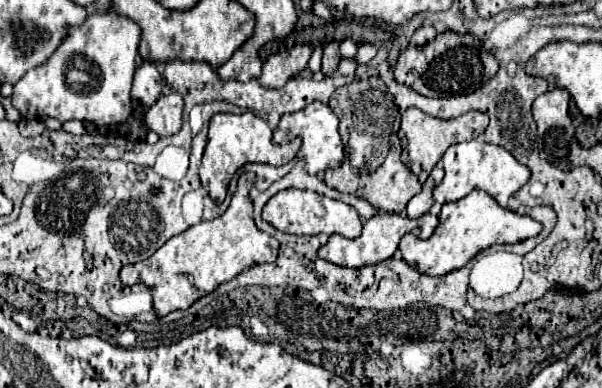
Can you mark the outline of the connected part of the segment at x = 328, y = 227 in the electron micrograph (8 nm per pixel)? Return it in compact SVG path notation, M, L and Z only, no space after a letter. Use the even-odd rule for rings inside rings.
M288 188L288 190L282 190L276 196L272 196L262 210L262 218L266 222L270 222L276 230L286 232L286 234L314 236L314 234L324 232L328 236L340 234L344 238L358 238L362 232L362 220L352 206L326 198L316 192L310 192L310 190L296 190L296 188Z

